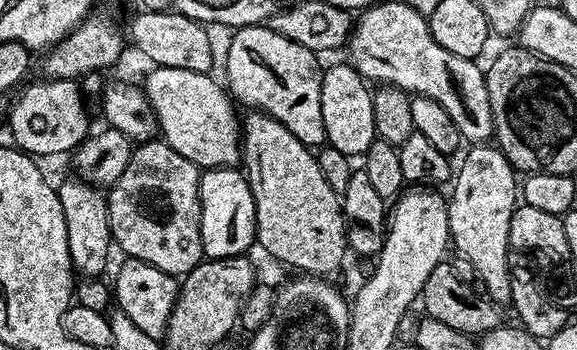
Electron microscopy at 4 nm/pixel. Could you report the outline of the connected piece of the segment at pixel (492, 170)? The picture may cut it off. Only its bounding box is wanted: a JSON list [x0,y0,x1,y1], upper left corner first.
[446,144,518,304]

